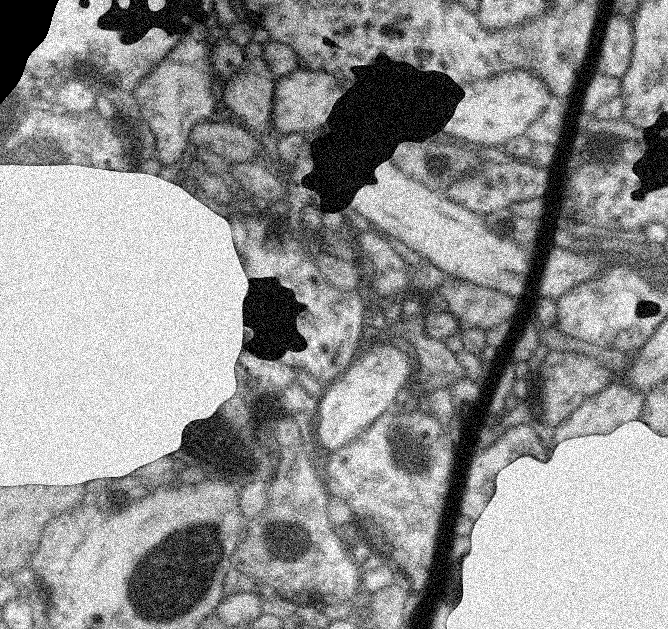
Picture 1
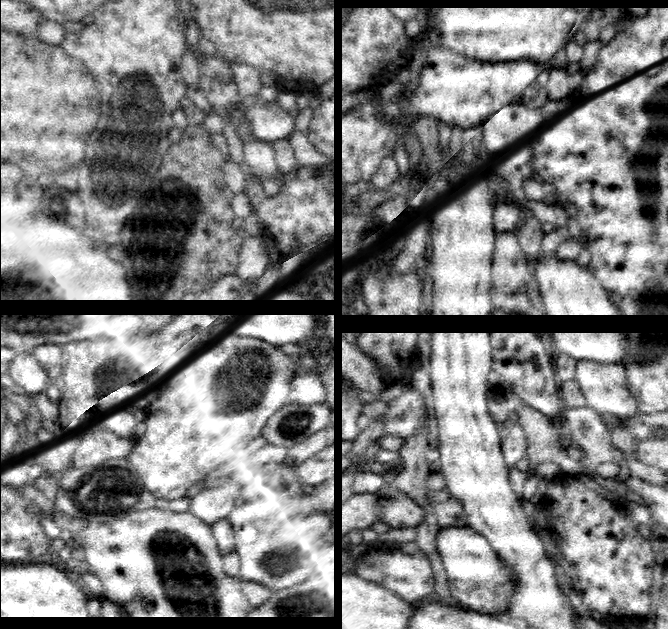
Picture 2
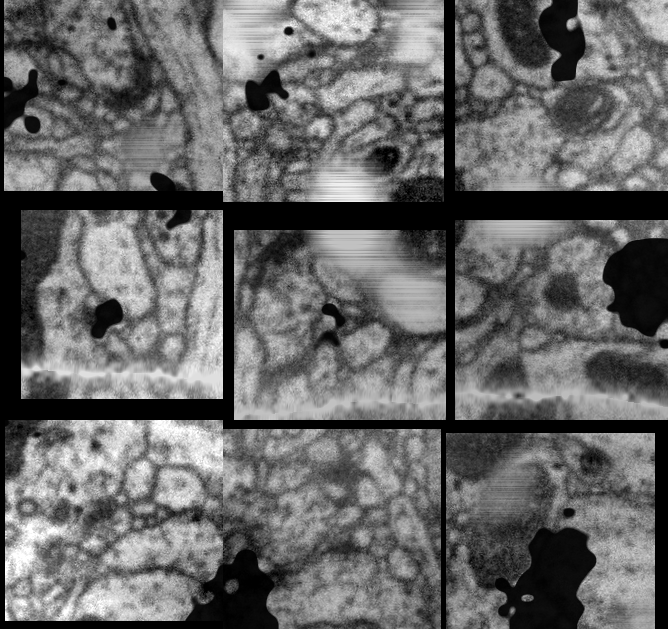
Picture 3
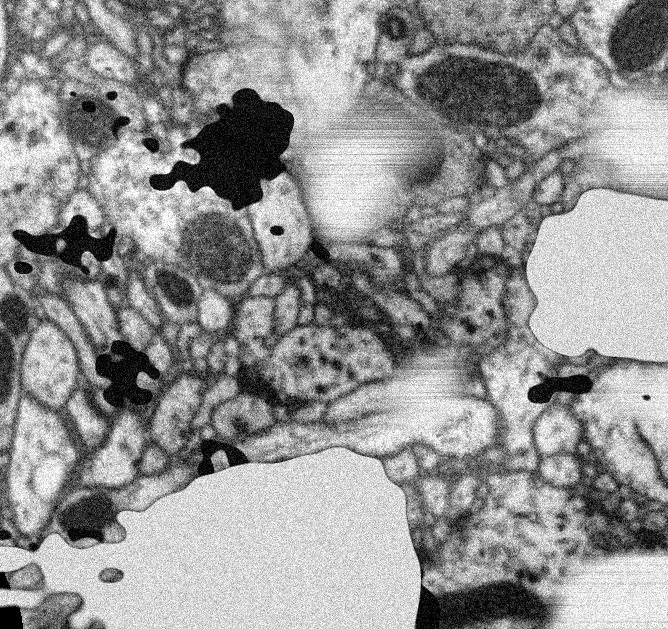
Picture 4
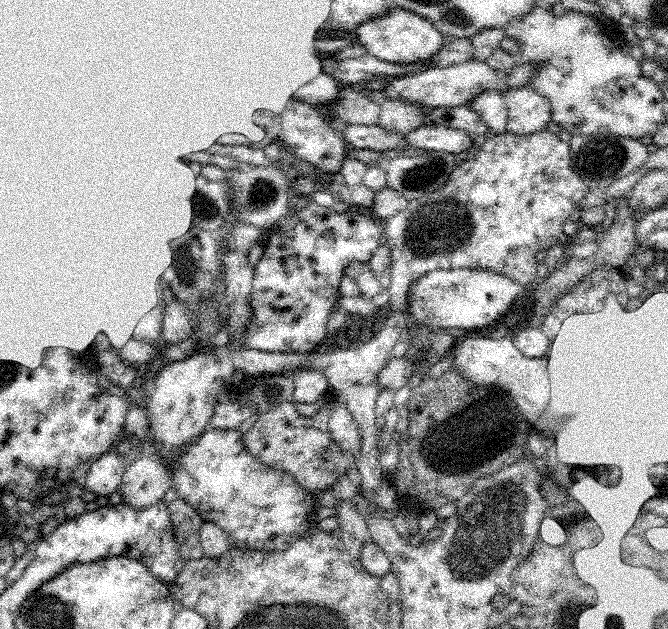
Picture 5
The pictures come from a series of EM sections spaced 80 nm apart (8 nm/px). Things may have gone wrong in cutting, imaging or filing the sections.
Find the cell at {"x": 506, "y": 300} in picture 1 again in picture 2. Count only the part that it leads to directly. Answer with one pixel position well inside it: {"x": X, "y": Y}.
{"x": 404, "y": 416}

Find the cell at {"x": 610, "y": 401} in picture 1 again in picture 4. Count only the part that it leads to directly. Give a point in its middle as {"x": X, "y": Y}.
{"x": 49, "y": 370}

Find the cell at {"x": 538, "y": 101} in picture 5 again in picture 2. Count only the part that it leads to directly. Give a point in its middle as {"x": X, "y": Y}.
{"x": 212, "y": 505}

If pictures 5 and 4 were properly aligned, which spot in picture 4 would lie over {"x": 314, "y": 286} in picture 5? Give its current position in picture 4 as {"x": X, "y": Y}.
{"x": 315, "y": 343}

